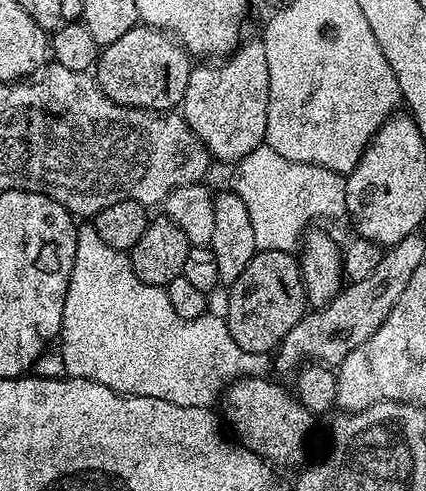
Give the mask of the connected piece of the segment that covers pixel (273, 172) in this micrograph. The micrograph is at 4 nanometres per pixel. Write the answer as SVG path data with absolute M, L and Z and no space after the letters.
M264 144L236 162L235 169L237 178L232 188L243 201L243 207L247 207L258 250L292 254L310 226L320 222L317 221L320 217L337 217L345 213L345 177L327 167L283 159L283 155Z

